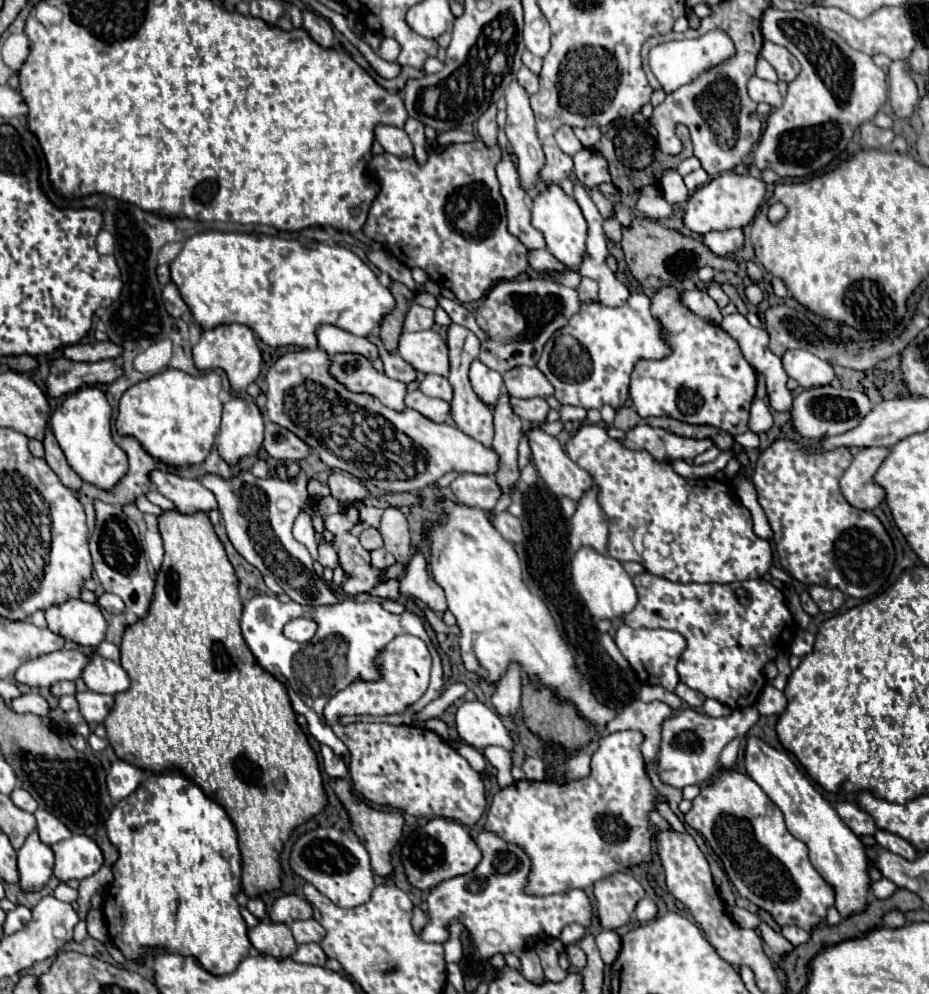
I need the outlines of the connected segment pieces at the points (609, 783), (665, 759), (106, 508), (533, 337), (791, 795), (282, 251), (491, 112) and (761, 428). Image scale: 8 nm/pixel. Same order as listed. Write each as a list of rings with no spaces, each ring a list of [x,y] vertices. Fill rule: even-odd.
[[[635,730],[609,734],[607,738],[599,740],[599,750],[591,758],[589,778],[571,780],[563,784],[551,780],[543,780],[539,784],[533,784],[531,780],[519,780],[493,796],[493,802],[487,810],[485,830],[497,834],[505,842],[521,846],[521,850],[529,854],[533,870],[529,872],[525,894],[547,896],[573,888],[587,888],[615,870],[621,870],[629,864],[641,864],[651,858],[653,832],[647,814],[655,808],[655,798],[663,800],[663,796],[651,786],[645,774],[643,756],[639,752],[641,742],[643,736]]]
[[[749,706],[745,710],[733,710],[733,714],[725,718],[713,718],[691,708],[667,718],[663,722],[661,748],[657,754],[657,774],[661,782],[679,790],[689,784],[703,784],[715,772],[719,764],[719,754],[725,744],[729,744],[733,738],[745,736],[757,720],[759,712],[755,706]]]
[[[93,500],[97,522],[93,536],[89,536],[89,548],[93,556],[93,570],[107,592],[113,592],[123,598],[127,610],[135,616],[145,616],[149,602],[153,598],[153,578],[147,572],[147,562],[141,548],[141,536],[137,524],[123,512],[121,506],[107,504],[103,500]]]
[[[553,278],[537,280],[505,280],[491,288],[477,310],[479,326],[489,334],[489,342],[481,344],[479,358],[497,372],[507,372],[515,366],[535,366],[541,358],[545,342],[561,328],[573,314],[577,314],[581,302],[577,290],[567,288]]]
[[[759,736],[747,738],[743,752],[747,774],[765,790],[771,802],[783,812],[787,830],[803,840],[809,846],[809,858],[817,872],[835,888],[835,906],[841,918],[851,916],[865,908],[869,876],[867,876],[867,858],[863,842],[849,830],[849,826],[839,818],[835,808],[815,790],[809,778],[795,766],[787,752],[769,746]]]
[[[241,232],[195,234],[183,242],[183,250],[171,262],[171,280],[177,284],[181,298],[201,328],[207,330],[229,322],[247,324],[267,346],[275,348],[317,348],[315,330],[321,324],[333,324],[355,336],[367,336],[395,306],[389,288],[381,286],[373,270],[346,247],[329,246],[322,242],[305,246],[299,240],[278,236],[253,236]]]
[[[493,104],[477,120],[477,134],[487,146],[493,146],[497,142],[497,120],[495,120],[495,116],[497,116],[497,106]]]
[[[755,398],[751,406],[751,418],[749,418],[749,430],[761,434],[773,426],[773,416],[769,412],[769,406],[765,400]]]

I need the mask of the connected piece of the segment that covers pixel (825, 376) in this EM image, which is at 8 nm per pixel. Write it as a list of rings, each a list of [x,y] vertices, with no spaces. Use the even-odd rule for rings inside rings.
[[[789,350],[781,360],[787,376],[797,380],[803,388],[827,386],[835,376],[831,364],[819,360],[807,350]]]

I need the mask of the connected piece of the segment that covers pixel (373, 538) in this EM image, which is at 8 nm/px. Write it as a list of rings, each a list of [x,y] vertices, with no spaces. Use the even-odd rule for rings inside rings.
[[[367,528],[365,532],[359,534],[359,542],[365,550],[375,550],[375,548],[381,548],[383,546],[383,540],[381,540],[381,534],[375,530],[375,528]]]

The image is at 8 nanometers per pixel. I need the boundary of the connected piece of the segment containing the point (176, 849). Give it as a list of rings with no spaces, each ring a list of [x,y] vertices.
[[[177,770],[147,772],[141,788],[113,808],[107,818],[107,836],[119,848],[119,860],[113,864],[115,880],[103,900],[111,942],[131,960],[155,954],[155,946],[163,946],[165,952],[175,950],[183,956],[197,956],[211,974],[233,972],[247,956],[251,942],[235,900],[235,892],[241,890],[237,832],[223,806]]]

